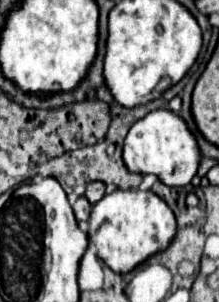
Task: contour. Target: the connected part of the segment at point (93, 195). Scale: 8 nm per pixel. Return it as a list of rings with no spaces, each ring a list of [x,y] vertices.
[[[100,181],[88,183],[88,185],[86,185],[86,199],[88,199],[92,205],[98,203],[98,201],[104,197],[104,189],[106,189],[106,185],[100,183]]]

